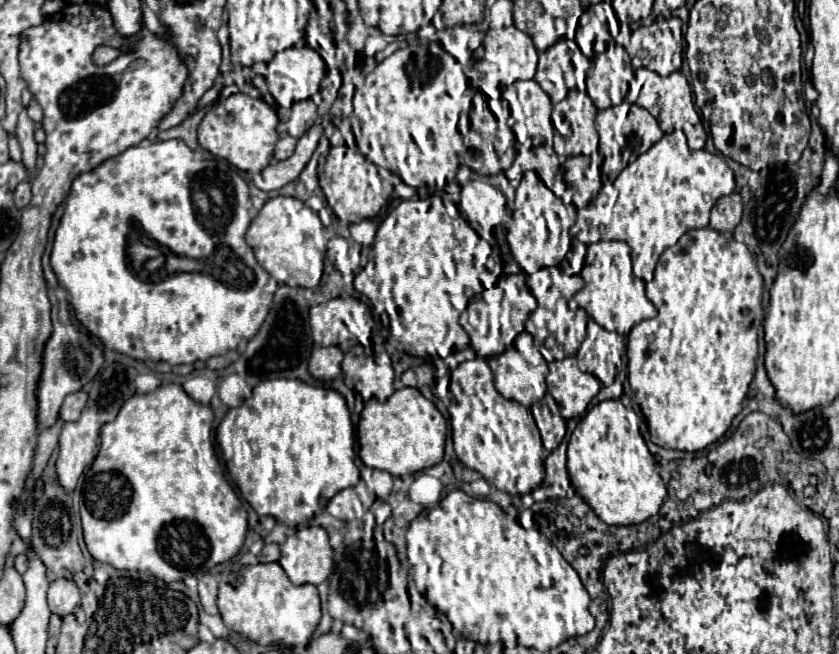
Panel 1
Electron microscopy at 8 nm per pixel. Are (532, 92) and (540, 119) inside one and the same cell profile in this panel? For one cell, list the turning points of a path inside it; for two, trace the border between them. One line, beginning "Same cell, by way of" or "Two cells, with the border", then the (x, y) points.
Same cell, by way of (541, 103)

